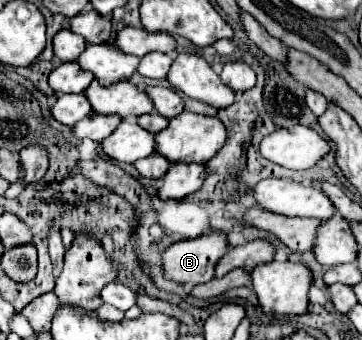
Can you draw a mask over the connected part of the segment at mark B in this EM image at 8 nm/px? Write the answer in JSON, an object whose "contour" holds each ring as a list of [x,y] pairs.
{"contour":[[[218,231],[212,235],[178,241],[162,255],[166,277],[188,287],[206,283],[214,277],[216,263],[226,255],[228,249],[230,245],[226,233]]]}

